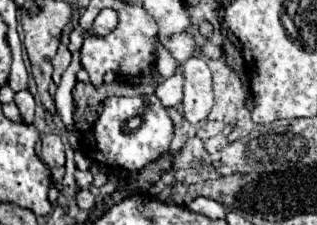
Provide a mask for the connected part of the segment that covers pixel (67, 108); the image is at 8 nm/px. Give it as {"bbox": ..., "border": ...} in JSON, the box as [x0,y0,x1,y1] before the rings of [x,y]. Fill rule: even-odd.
{"bbox":[54,52,80,132],"border":[[[76,52],[72,56],[72,64],[66,68],[66,72],[62,74],[62,80],[58,84],[58,90],[56,90],[56,96],[54,96],[54,102],[56,102],[56,110],[66,126],[68,132],[74,130],[74,98],[72,98],[72,88],[76,84],[76,72],[80,70],[80,54]]]}

